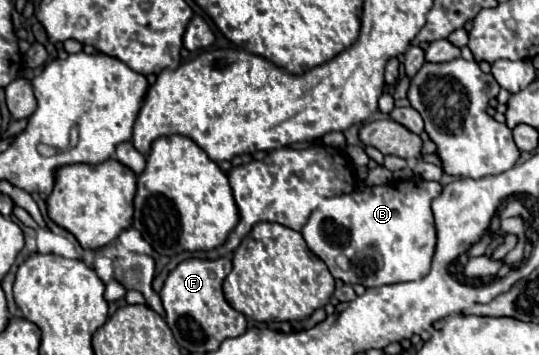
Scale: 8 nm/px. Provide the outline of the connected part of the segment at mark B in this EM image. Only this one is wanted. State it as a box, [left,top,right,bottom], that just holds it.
[303,177,443,287]

